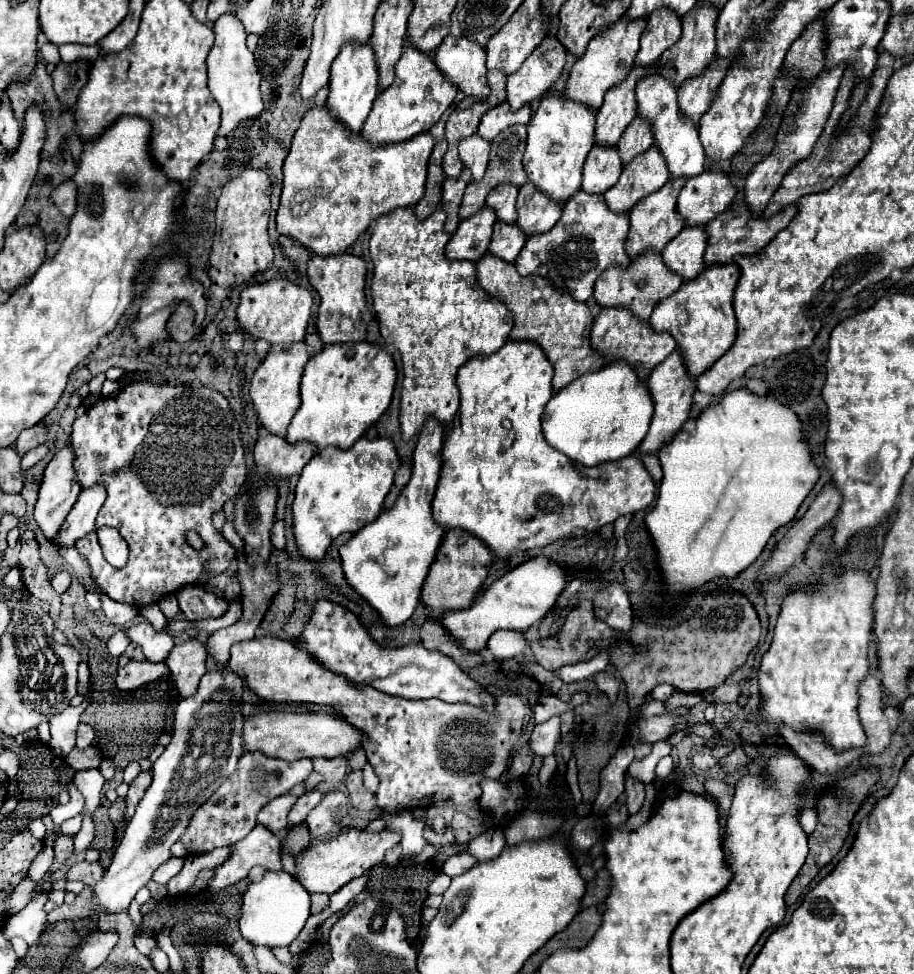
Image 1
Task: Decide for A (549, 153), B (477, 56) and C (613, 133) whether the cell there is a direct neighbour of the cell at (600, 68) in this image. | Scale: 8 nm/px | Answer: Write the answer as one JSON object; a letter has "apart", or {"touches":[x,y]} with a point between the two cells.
{"A":{"touches":[577,102]},"B":"apart","C":{"touches":[614,86]}}

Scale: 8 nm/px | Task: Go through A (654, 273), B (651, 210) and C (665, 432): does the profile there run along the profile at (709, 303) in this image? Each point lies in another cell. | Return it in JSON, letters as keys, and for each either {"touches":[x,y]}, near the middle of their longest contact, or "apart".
{"A":{"touches":[664,298]},"B":"apart","C":{"touches":[683,365]}}

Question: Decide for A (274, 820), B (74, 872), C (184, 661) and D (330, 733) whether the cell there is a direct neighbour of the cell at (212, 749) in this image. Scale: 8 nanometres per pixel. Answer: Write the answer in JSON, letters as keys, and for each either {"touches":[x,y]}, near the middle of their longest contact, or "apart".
{"A":"apart","B":{"touches":[100,878]},"C":{"touches":[196,688]},"D":{"touches":[241,737]}}

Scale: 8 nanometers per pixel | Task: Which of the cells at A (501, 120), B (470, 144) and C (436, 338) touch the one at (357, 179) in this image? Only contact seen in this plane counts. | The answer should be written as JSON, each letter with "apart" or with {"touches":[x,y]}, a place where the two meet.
{"A":"apart","B":"apart","C":{"touches":[394,210]}}

